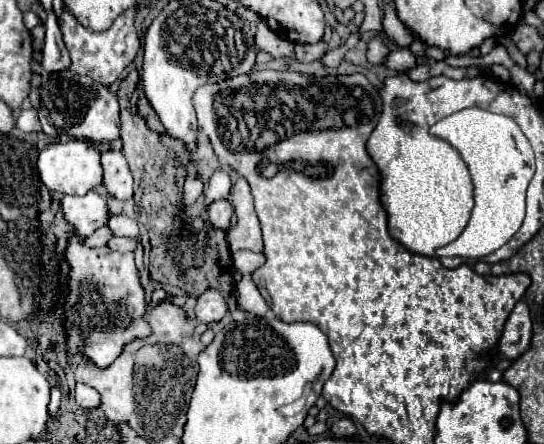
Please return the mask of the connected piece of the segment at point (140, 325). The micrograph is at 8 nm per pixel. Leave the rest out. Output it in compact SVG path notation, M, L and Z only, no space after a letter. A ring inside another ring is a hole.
M76 231L68 235L66 261L70 265L68 273L68 297L64 303L64 331L68 357L82 355L92 361L98 369L106 369L120 357L128 341L148 337L152 327L144 321L146 293L138 279L138 269L134 267L134 257L130 253L120 253L102 247L88 247ZM96 291L100 301L96 301Z

